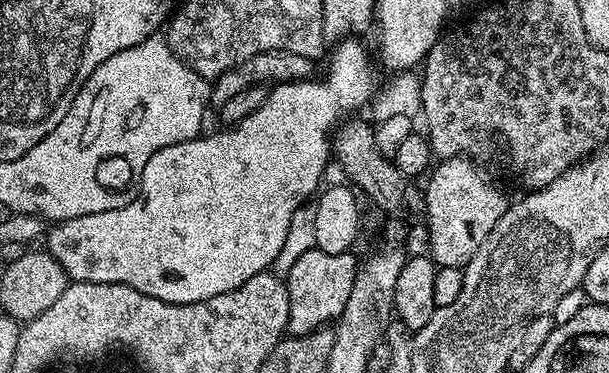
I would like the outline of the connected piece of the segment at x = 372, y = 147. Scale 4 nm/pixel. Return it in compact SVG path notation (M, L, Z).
M347 120L341 123L340 129L332 138L332 158L335 163L342 165L342 170L351 178L349 181L363 195L367 194L382 210L398 210L405 204L408 209L419 209L420 194L410 190L406 194L408 178L400 173L393 161L387 155L380 152L380 148L374 139L375 127L366 122L354 122L358 120Z

